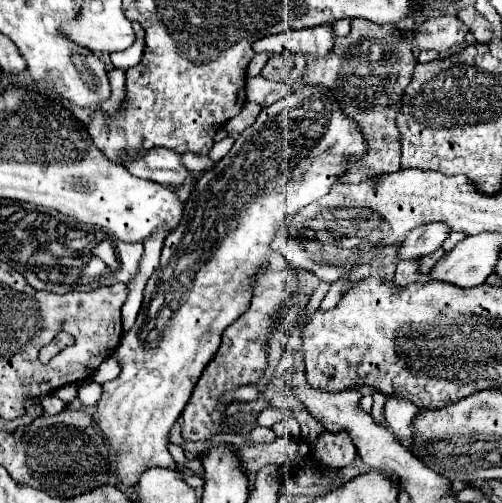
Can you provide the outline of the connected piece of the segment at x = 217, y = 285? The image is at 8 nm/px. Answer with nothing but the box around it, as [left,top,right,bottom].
[94,84,364,486]

